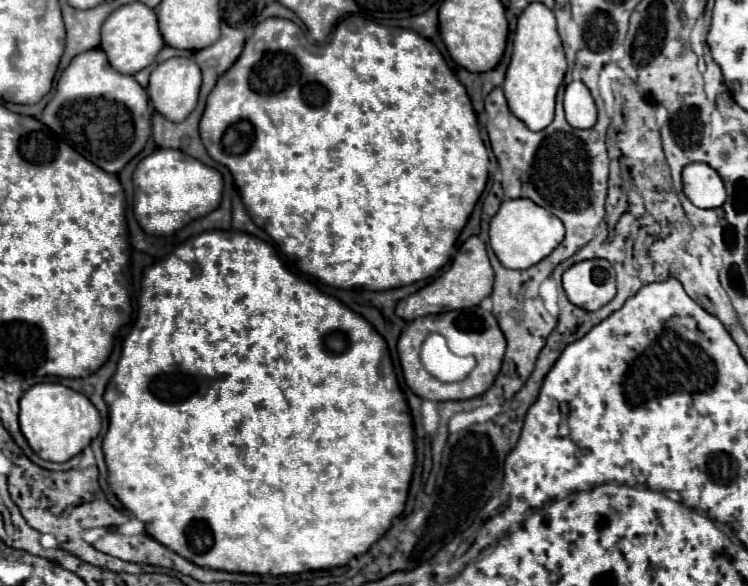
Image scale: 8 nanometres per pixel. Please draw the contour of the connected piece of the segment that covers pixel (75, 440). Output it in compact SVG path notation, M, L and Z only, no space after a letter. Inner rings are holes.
M39 383L33 385L19 403L21 433L25 435L29 447L45 461L63 463L81 453L101 431L101 417L93 403L59 383Z

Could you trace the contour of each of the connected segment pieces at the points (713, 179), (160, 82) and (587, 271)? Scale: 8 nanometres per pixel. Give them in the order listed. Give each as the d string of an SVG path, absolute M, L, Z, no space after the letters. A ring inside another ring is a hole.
M689 163L683 169L683 191L701 209L715 209L725 203L723 181L707 163Z
M171 57L153 69L147 91L153 101L153 107L163 117L167 117L173 123L181 123L195 109L197 97L199 97L199 87L201 87L201 71L199 71L197 63L191 59L185 59L185 57Z
M605 259L579 261L563 273L563 289L573 305L597 311L615 297L615 269Z

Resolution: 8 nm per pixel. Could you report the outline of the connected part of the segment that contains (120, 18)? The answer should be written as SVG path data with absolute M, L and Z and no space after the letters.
M129 3L115 9L101 27L101 49L105 51L113 69L125 75L135 75L137 71L145 69L155 61L155 55L163 49L161 33L157 29L157 15L153 9L141 3Z

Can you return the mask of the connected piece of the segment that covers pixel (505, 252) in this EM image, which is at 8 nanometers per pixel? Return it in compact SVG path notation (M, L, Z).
M503 199L499 211L489 223L491 249L509 269L527 269L545 259L565 237L565 227L559 217L539 207L531 199Z

